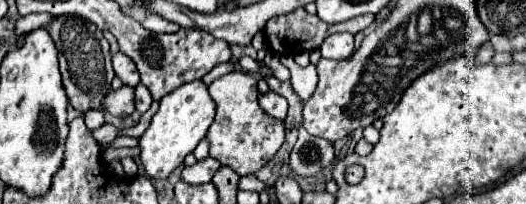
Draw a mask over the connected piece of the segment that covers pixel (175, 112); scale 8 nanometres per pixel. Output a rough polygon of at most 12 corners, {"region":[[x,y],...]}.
{"region":[[201,80],[163,96],[139,138],[153,180],[195,150],[215,116]]}

